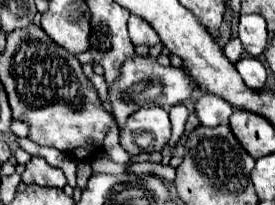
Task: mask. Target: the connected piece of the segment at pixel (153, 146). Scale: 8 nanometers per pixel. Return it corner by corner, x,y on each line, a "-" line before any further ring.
159,106
139,108
135,114
127,118
125,128
119,130
121,146
132,155
139,154
141,150
145,150
147,154
159,152
167,144
169,136
169,114

